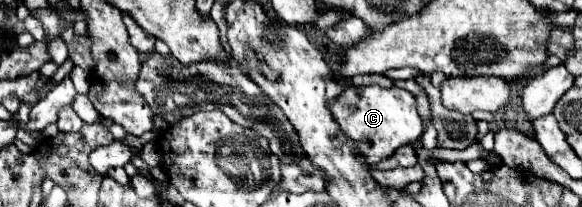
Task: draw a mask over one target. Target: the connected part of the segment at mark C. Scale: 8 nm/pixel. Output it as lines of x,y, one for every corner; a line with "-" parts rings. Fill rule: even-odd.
362,86
346,88
342,98
330,106
334,118
342,126
342,132
358,140
362,154
370,164
378,164
382,158
392,156
400,146
416,144
424,132
422,118
416,110
416,98
402,88
380,88
380,86

